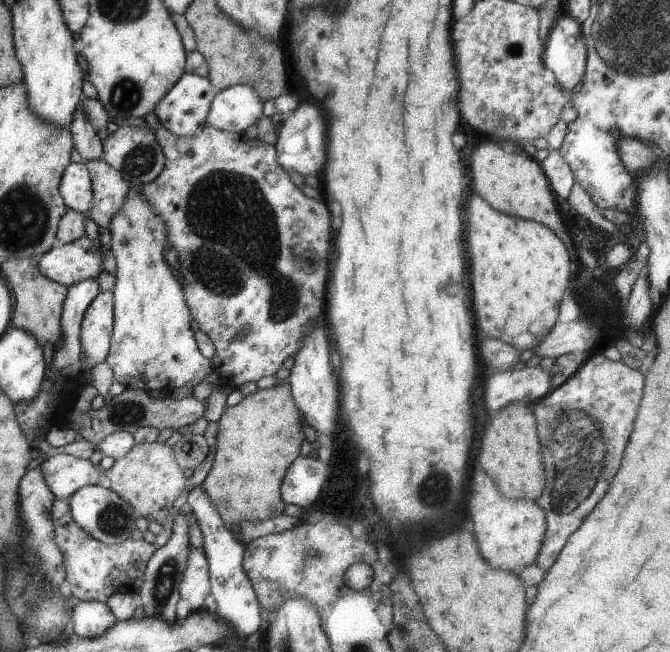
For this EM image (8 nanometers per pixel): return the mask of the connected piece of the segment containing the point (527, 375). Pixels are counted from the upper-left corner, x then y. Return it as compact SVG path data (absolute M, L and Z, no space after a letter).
M533 361L520 370L497 371L487 376L483 384L485 406L494 412L513 401L532 405L551 388L549 369L543 370Z

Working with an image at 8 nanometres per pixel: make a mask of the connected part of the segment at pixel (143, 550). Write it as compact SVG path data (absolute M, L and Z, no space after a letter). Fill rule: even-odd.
M54 498L50 506L53 526L53 542L57 544L63 556L65 568L66 590L68 594L80 601L105 603L113 593L132 592L139 590L143 580L143 571L147 560L155 552L155 545L141 540L125 540L121 544L106 545L95 540L87 532L83 532L73 520L67 506L68 498Z

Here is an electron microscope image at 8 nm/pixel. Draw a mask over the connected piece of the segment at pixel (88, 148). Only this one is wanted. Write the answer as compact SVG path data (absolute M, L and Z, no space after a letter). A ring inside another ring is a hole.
M81 100L77 102L77 108L75 108L68 126L72 136L73 149L77 150L83 162L97 160L97 158L102 158L102 140L97 136L95 128L83 116L83 112L79 110L79 104L81 104Z

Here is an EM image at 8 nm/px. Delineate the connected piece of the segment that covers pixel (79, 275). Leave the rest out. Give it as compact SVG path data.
M85 235L67 244L53 244L40 255L37 268L45 278L69 288L75 282L97 278L101 274L103 247Z

